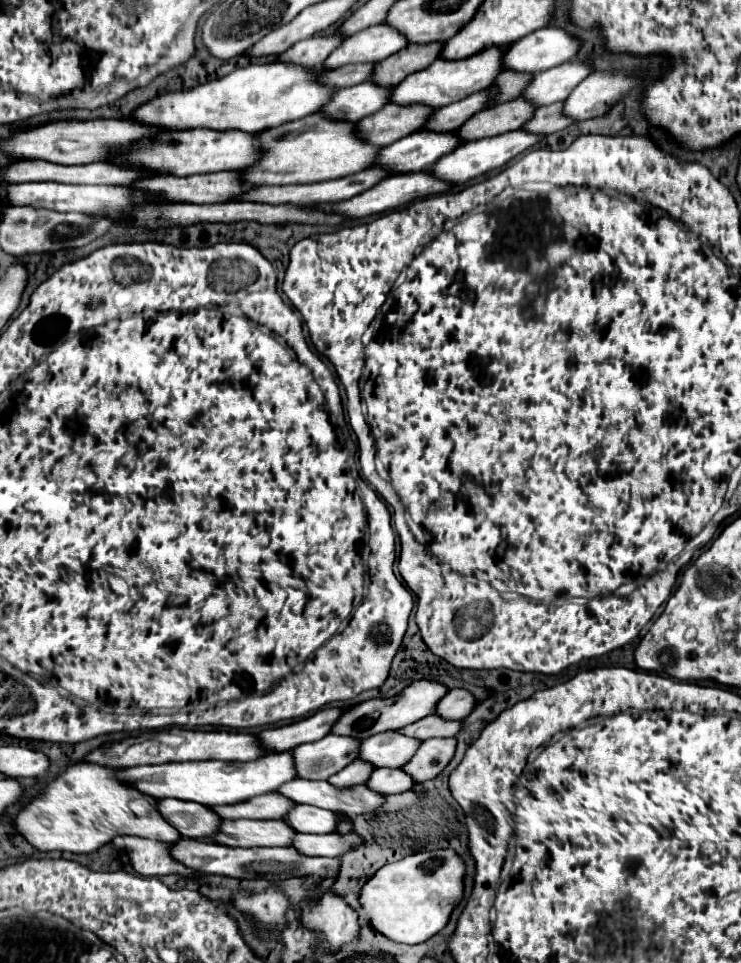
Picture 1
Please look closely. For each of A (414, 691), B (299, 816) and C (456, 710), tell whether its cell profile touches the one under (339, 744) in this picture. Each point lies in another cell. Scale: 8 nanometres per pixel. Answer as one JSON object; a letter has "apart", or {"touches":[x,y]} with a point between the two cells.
{"A":{"touches":[345,736]},"B":"apart","C":"apart"}

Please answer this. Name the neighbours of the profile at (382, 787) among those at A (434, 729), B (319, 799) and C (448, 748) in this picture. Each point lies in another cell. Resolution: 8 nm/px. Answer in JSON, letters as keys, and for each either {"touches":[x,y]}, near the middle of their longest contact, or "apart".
{"A":"apart","B":{"touches":[374,791]},"C":{"touches":[409,774]}}

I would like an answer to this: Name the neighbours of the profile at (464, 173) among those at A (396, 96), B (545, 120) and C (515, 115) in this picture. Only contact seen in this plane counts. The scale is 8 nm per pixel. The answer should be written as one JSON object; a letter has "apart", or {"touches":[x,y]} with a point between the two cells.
{"A":"apart","B":{"touches":[532,132]},"C":{"touches":[492,136]}}

